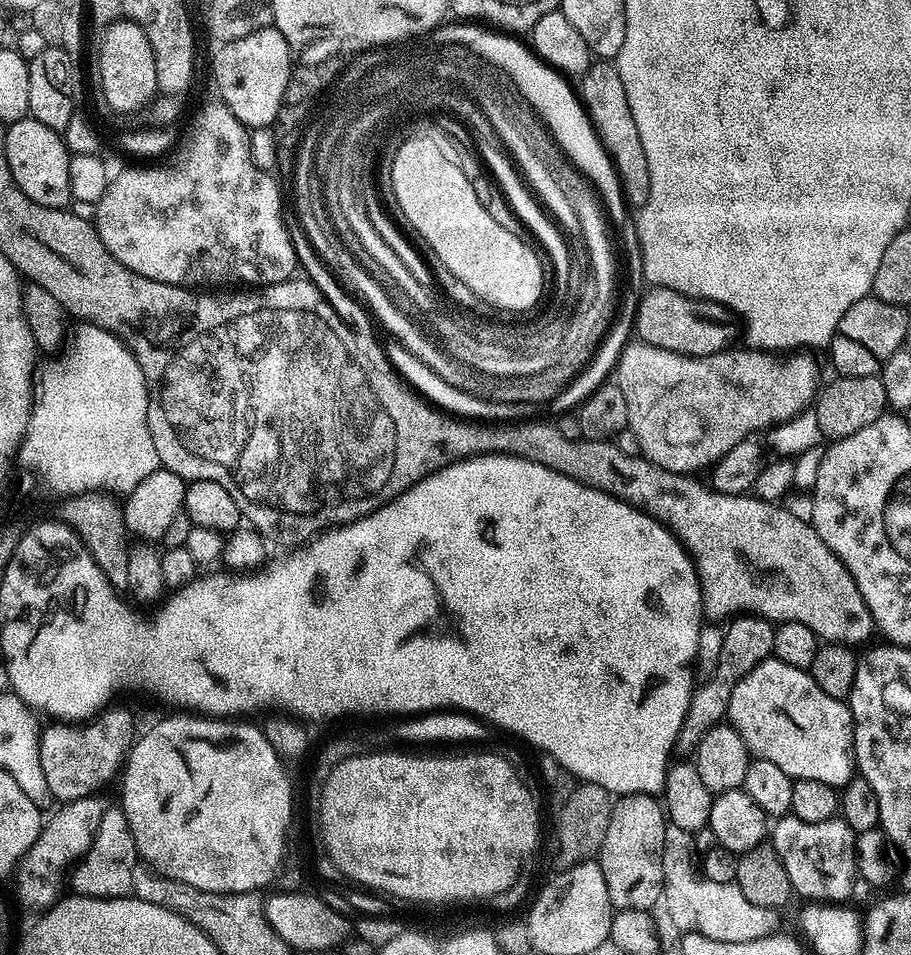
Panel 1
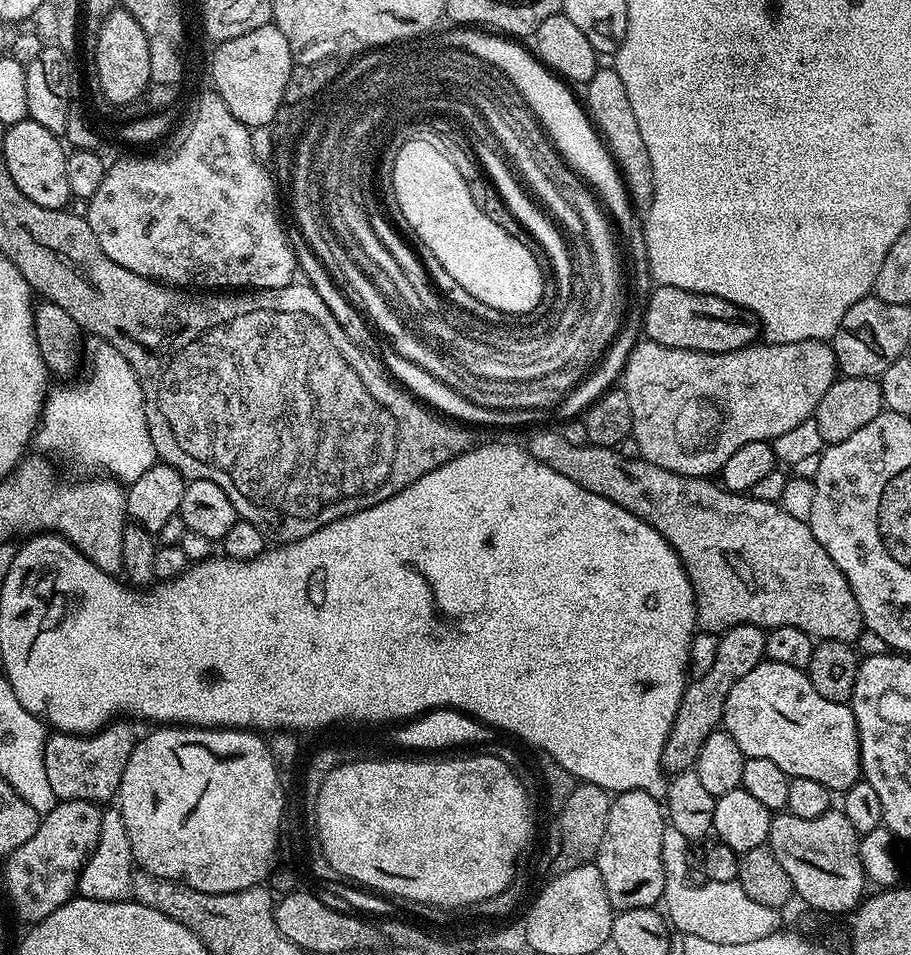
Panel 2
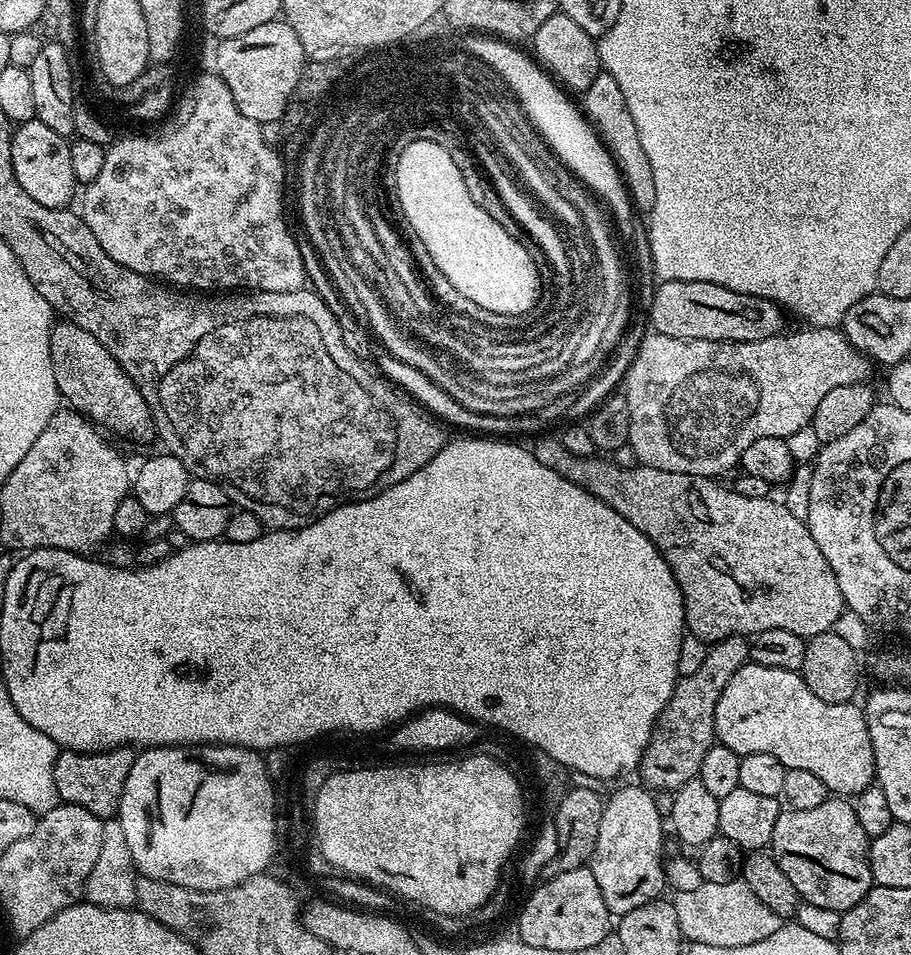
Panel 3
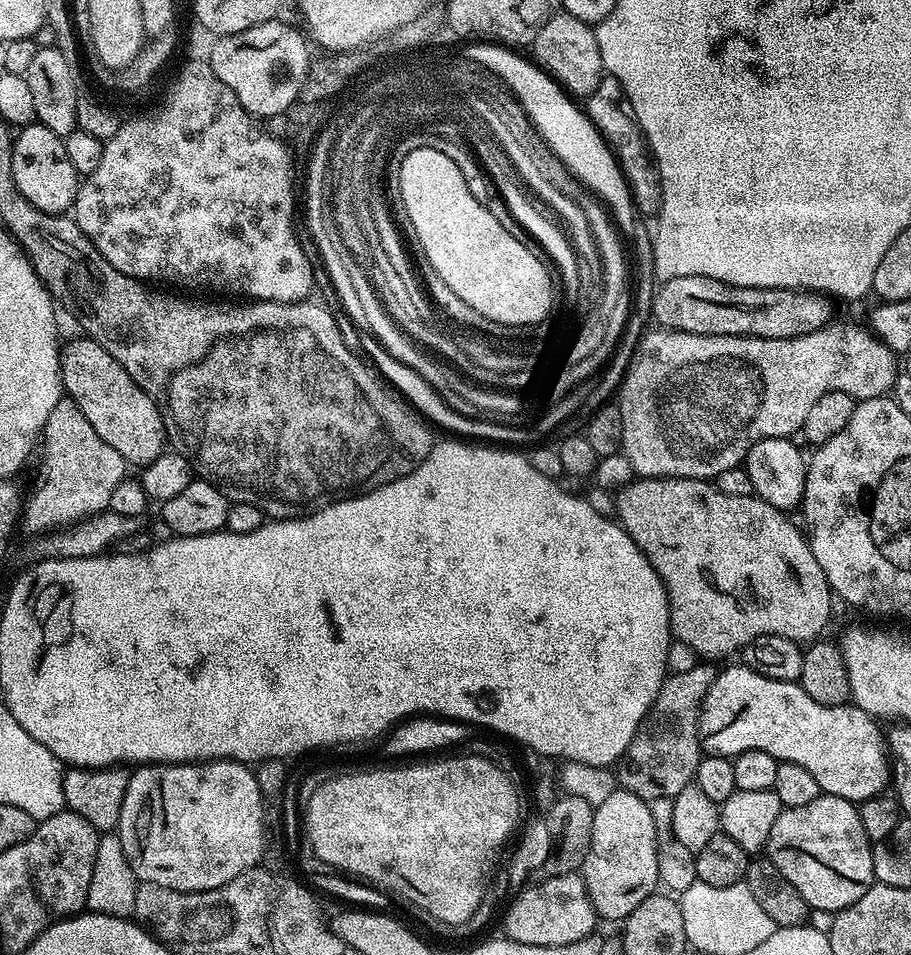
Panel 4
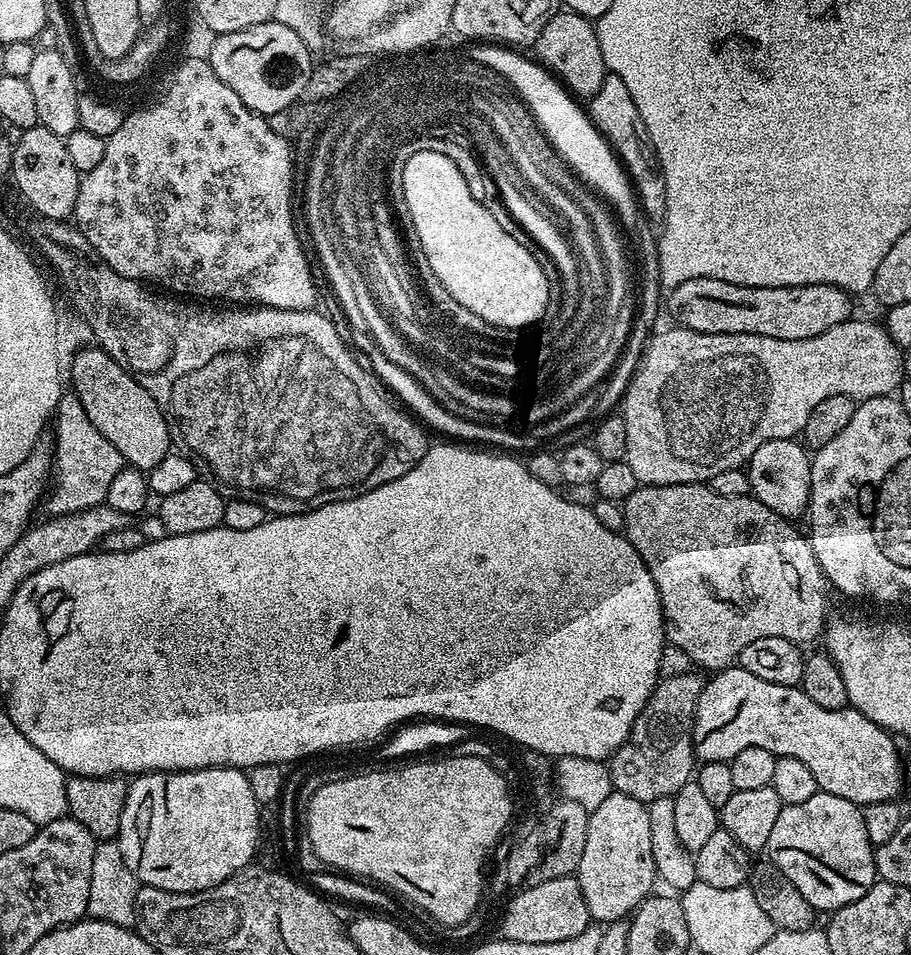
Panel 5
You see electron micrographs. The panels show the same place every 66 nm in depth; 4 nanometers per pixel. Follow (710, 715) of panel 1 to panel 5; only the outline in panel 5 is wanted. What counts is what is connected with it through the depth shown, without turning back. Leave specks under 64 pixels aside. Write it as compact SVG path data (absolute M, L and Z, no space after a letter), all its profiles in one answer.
M696 670L677 676L664 676L657 683L652 697L638 714L626 742L607 761L615 791L641 800L646 806L654 798L675 796L682 785L693 779L697 758L692 750L692 723L705 683L705 677Z

